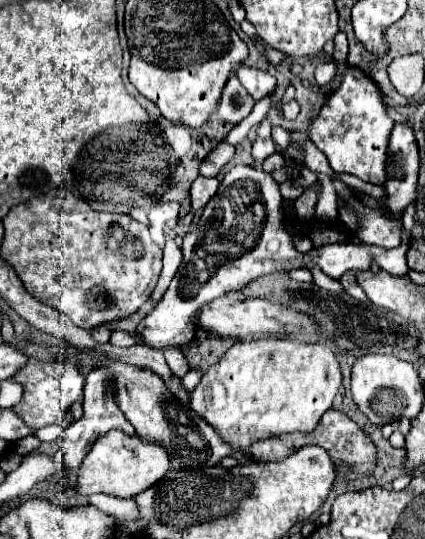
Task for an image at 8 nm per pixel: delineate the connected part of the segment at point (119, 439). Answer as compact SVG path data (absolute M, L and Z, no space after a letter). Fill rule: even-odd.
M110 431L102 435L92 445L90 453L84 457L74 487L84 497L94 493L106 493L122 499L134 499L138 493L158 483L168 473L168 469L170 469L170 459L162 449L162 445L146 443L140 437L128 437L122 431Z

